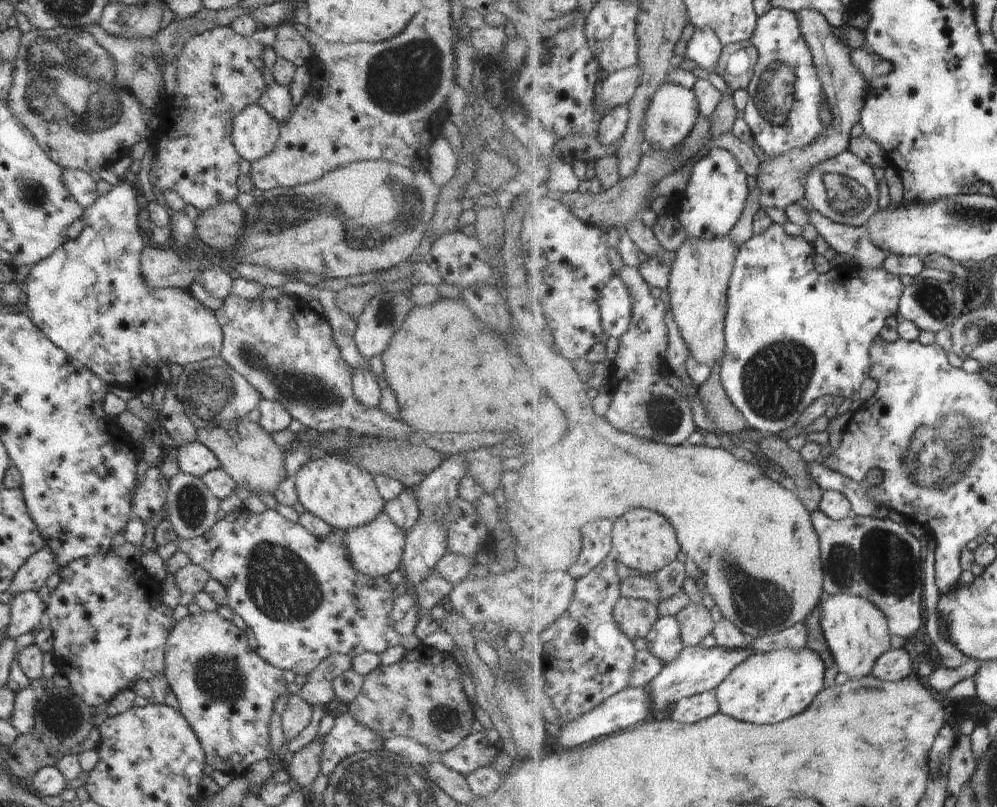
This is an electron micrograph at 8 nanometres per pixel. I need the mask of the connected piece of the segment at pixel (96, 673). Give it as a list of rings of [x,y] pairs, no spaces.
[[[113,553],[95,554],[86,558],[79,558],[78,560],[68,563],[68,566],[61,568],[60,582],[55,589],[50,591],[50,598],[47,604],[45,617],[48,625],[51,628],[54,644],[51,654],[54,658],[54,663],[57,666],[58,673],[68,678],[71,689],[75,692],[77,697],[81,698],[86,704],[98,708],[100,704],[109,702],[116,694],[122,690],[132,689],[138,680],[149,681],[165,672],[165,646],[170,631],[176,626],[176,621],[173,619],[172,610],[168,608],[162,601],[162,593],[160,592],[160,583],[151,579],[151,576],[138,566],[137,560],[128,560]]]

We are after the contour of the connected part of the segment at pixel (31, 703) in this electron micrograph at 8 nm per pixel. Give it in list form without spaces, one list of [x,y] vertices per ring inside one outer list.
[[[30,686],[19,688],[16,691],[13,711],[8,722],[20,735],[32,732],[36,724],[35,710],[37,702],[37,691]]]

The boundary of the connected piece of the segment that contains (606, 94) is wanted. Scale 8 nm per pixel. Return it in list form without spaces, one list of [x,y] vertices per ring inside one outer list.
[[[640,64],[619,70],[605,79],[597,101],[597,109],[602,116],[608,114],[611,108],[614,110],[620,105],[627,105],[636,96],[644,73],[645,69]]]

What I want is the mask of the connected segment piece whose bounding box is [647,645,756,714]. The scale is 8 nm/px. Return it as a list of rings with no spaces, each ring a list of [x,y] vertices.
[[[701,645],[686,647],[684,652],[682,652],[682,654],[673,663],[666,665],[662,669],[662,672],[659,672],[659,675],[654,677],[653,681],[647,685],[649,686],[649,694],[651,695],[651,698],[654,699],[654,702],[651,704],[653,707],[655,707],[654,714],[656,710],[664,710],[664,708],[672,706],[672,704],[678,704],[685,698],[690,698],[702,694],[703,692],[718,690],[719,686],[727,680],[732,672],[738,669],[739,666],[742,665],[743,662],[754,653],[756,652],[753,650],[753,648],[732,651],[720,646],[712,647],[710,649],[703,648]]]

